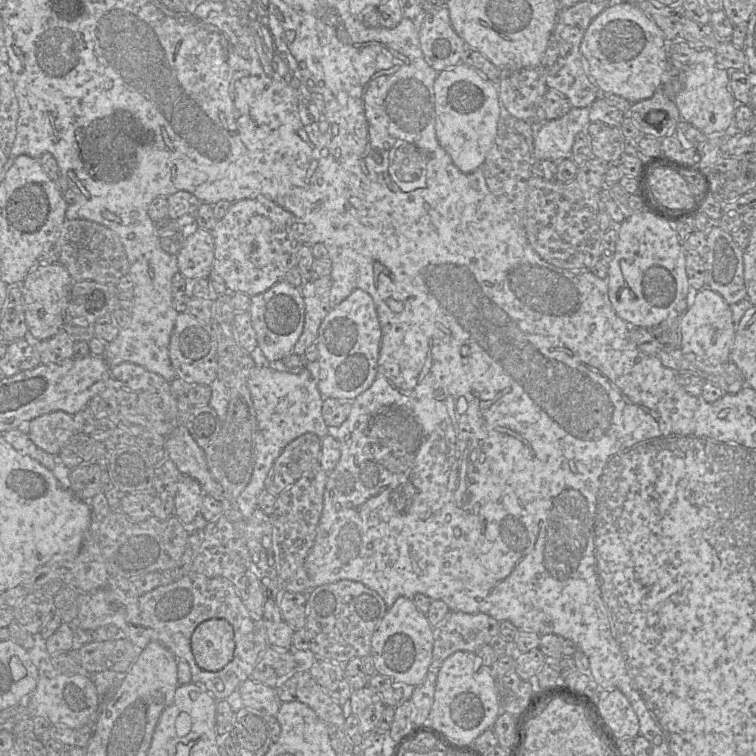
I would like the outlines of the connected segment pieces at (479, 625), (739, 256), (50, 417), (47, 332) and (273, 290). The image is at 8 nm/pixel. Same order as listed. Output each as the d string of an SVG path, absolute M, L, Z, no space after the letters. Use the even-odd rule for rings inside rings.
M450 611L433 627L433 652L430 669L438 670L442 662L457 651L476 652L500 635L499 622L484 613Z
M711 223L703 230L694 230L683 241L686 252L693 252L706 262L706 286L719 293L729 304L735 304L747 297L744 279L743 250L734 241L731 233L717 223Z
M61 410L43 414L29 422L29 438L53 456L58 456L75 433L73 415Z
M61 263L36 265L22 282L24 314L28 327L28 338L47 340L63 330L64 313L73 279Z
M286 280L279 281L267 291L251 296L248 312L256 332L257 351L266 362L282 360L293 352L302 334L305 319L305 304L300 288Z

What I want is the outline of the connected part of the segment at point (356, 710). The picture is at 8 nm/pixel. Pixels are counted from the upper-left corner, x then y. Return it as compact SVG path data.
M369 686L355 689L349 703L352 713L358 716L359 726L364 734L370 734L378 727L386 704L376 691Z

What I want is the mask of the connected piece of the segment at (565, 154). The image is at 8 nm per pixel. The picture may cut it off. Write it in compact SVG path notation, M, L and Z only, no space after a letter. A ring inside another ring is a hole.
M572 107L564 116L536 126L533 159L559 162L571 158L575 136L589 124L589 107Z

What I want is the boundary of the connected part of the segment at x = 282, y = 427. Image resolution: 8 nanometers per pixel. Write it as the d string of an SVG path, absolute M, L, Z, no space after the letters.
M268 364L256 365L249 377L248 388L257 417L258 450L252 477L236 498L236 503L245 519L258 508L258 499L265 489L266 477L284 448L291 441L308 432L320 438L329 435L328 426L322 415L324 397L308 369L285 372L277 371Z

